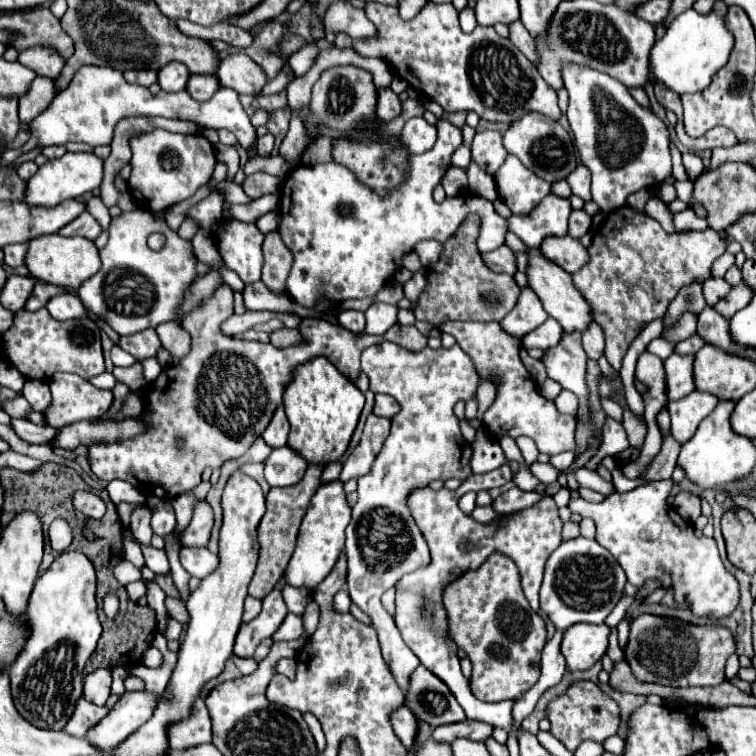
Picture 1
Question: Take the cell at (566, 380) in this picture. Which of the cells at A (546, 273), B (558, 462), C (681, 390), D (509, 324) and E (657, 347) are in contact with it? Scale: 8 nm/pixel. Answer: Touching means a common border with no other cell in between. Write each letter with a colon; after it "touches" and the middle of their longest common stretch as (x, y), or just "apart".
A: touches (572, 330)
B: apart
C: apart
D: apart
E: apart

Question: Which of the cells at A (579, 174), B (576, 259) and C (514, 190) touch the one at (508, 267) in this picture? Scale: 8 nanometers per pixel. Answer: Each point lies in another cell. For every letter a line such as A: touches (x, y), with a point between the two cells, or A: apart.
A: apart
B: apart
C: apart

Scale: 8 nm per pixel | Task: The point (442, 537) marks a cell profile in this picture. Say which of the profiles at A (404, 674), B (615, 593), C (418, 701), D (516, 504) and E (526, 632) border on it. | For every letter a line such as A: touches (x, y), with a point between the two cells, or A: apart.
A: touches (417, 522)
B: touches (543, 574)
C: touches (447, 685)
D: touches (522, 509)
E: touches (476, 569)

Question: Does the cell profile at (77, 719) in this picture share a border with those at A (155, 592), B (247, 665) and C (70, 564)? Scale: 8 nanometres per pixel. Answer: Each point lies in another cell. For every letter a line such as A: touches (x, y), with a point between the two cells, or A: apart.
A: apart
B: apart
C: touches (71, 712)

